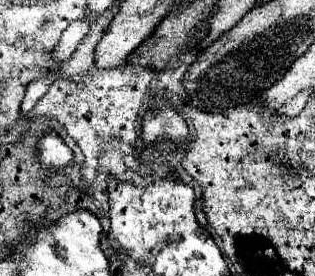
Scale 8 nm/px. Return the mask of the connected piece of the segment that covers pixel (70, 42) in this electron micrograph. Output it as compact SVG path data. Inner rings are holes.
M85 20L85 22L73 22L73 24L63 32L61 42L59 42L59 46L55 48L55 52L53 52L55 62L67 60L67 58L75 52L75 48L79 46L79 42L83 40L85 34L87 34L87 20Z

